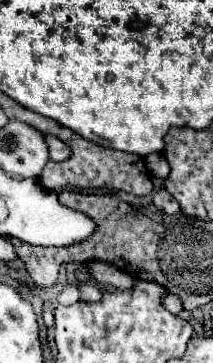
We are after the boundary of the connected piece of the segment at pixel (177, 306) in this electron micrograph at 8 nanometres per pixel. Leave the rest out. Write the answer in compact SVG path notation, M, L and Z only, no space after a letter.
M164 292L164 294L162 294L162 306L164 306L168 312L172 312L172 314L180 314L180 312L184 310L182 300L180 300L176 294L170 294L170 292Z

